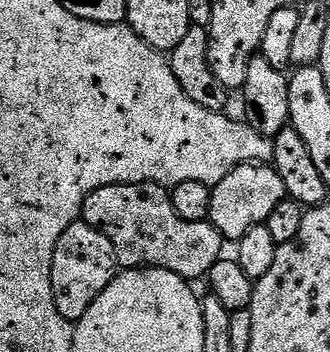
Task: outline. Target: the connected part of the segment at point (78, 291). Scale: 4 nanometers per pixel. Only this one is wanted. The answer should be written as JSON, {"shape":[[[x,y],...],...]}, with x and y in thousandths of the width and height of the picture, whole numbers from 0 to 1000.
{"shape":[[[255,631],[203,642],[203,653],[191,653],[191,676],[179,676],[167,699],[167,733],[155,733],[155,824],[167,835],[179,892],[215,915],[252,903],[276,858],[324,824],[358,770],[348,710],[309,659]]]}

